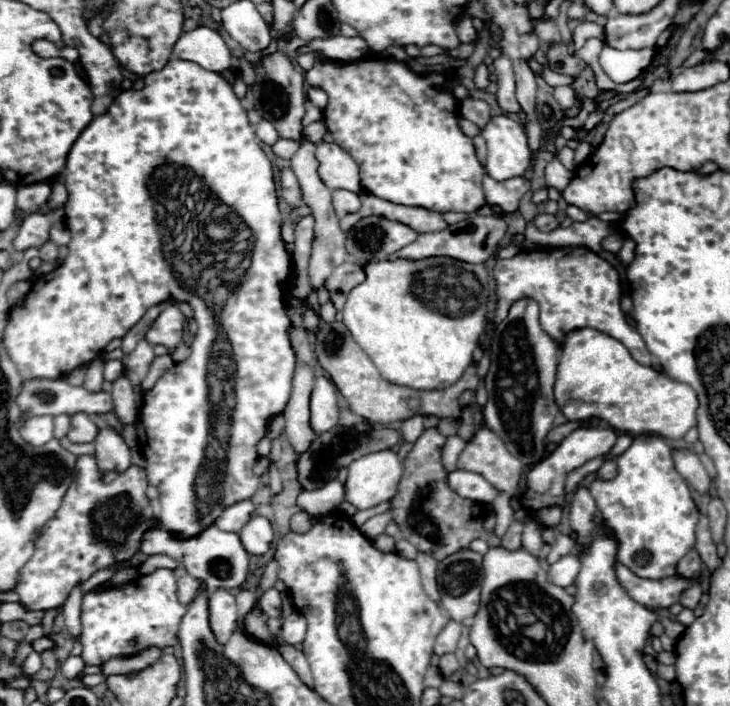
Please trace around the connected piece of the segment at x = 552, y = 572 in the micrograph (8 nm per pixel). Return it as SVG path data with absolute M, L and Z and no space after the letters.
M565 555L561 557L557 563L549 565L549 583L559 585L559 587L567 587L575 581L577 573L581 569L581 563L575 555Z

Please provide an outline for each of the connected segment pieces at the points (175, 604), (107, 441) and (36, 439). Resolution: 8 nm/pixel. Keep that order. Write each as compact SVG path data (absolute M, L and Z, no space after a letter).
M157 569L153 575L145 577L141 575L137 581L127 583L121 589L109 589L105 593L89 591L83 597L81 609L81 657L87 665L103 665L117 655L135 655L153 645L175 645L177 629L185 613L187 607L183 607L177 599L177 583L173 571L169 569Z
M105 427L99 431L95 439L95 457L101 471L125 471L131 465L131 453L127 443L123 441L121 433L117 433L113 427Z
M27 417L21 423L19 433L29 445L45 445L53 439L53 417Z

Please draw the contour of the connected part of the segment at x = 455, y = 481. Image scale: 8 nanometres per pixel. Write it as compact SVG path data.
M457 469L449 473L449 485L457 495L471 499L475 503L489 505L497 497L497 491L493 489L493 485L489 485L489 481L485 481L479 473Z

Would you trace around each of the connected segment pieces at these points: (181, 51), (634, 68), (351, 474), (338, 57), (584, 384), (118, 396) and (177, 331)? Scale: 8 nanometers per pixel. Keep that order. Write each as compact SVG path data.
M197 27L195 31L181 35L173 47L173 59L193 61L207 71L223 73L229 69L231 53L217 31L209 27Z
M605 45L599 55L601 69L615 83L627 83L627 81L639 77L639 73L643 73L643 69L647 69L651 65L651 61L653 61L653 49L619 51L619 49Z
M393 451L369 453L349 465L345 501L359 511L389 501L397 491L401 473L403 463Z
M331 37L331 39L315 39L309 45L301 47L301 51L321 51L331 61L349 61L349 59L361 59L369 53L369 45L361 37Z
M595 329L573 331L563 341L555 401L569 421L599 417L621 433L657 433L667 439L681 439L697 425L697 393L689 385L639 365L621 341Z
M119 377L113 381L113 403L115 411L121 423L135 423L137 419L137 409L135 409L135 393L131 389L131 383L127 377Z
M167 305L161 315L155 319L151 329L147 331L145 339L151 345L165 345L165 347L177 347L183 341L183 313L177 305Z

